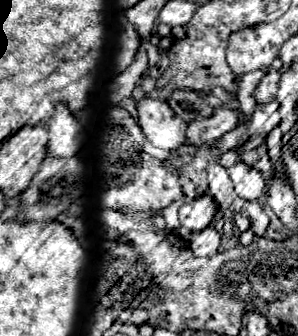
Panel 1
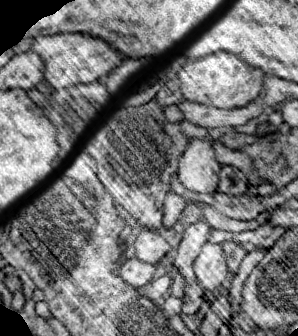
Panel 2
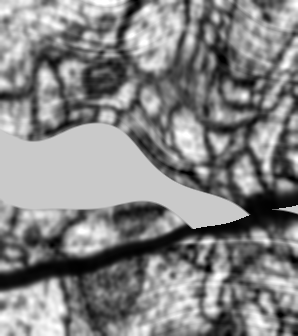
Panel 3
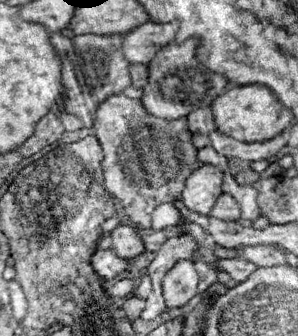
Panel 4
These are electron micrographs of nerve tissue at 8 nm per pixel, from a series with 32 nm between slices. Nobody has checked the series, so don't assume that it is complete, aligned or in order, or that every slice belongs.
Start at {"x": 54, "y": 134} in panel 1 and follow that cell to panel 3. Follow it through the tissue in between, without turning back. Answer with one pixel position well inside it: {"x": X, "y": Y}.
{"x": 51, "y": 110}

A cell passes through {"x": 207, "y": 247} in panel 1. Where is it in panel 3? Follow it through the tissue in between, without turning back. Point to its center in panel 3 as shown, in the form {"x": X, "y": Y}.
{"x": 204, "y": 246}

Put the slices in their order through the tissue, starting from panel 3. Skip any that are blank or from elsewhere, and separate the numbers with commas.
3, 4, 2, 1

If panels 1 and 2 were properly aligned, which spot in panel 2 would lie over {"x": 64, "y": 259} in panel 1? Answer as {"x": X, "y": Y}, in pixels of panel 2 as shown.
{"x": 29, "y": 162}

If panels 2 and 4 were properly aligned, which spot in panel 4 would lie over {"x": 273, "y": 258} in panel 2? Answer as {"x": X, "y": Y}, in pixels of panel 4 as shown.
{"x": 241, "y": 292}

